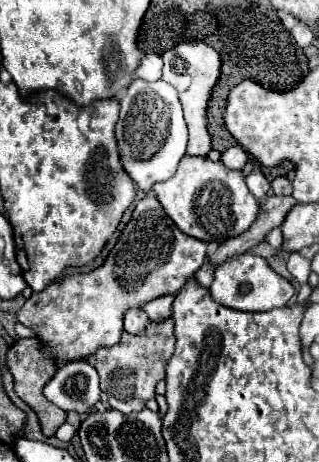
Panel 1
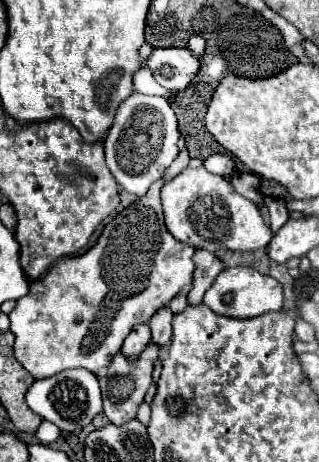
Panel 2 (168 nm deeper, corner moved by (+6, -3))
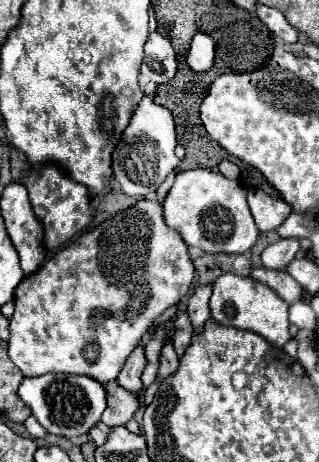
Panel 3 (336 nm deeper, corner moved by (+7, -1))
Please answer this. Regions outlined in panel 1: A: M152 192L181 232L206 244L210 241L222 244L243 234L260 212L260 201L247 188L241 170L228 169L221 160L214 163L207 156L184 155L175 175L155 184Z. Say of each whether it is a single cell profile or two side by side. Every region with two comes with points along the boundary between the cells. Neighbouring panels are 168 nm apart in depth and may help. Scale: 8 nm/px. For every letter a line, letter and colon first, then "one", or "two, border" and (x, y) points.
A: one

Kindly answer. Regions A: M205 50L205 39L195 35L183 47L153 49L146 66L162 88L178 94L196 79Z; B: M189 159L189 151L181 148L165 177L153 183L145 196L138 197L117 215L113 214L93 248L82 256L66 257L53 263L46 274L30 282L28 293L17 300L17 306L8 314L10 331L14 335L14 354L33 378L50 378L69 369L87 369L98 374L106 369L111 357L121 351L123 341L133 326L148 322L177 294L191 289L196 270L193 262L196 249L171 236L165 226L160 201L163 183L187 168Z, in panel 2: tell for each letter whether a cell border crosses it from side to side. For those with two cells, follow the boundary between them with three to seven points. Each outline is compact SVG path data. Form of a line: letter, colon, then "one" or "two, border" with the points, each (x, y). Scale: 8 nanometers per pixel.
A: one
B: one

